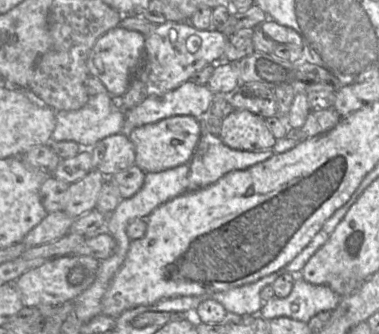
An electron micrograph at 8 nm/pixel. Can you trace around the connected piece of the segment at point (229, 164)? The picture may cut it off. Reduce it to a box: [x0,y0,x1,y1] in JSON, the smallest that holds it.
[187,119,275,192]

